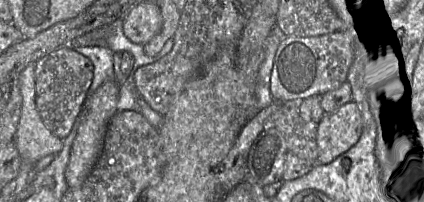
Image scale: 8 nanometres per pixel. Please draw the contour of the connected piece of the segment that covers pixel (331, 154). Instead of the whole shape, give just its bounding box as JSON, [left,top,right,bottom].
[317,100,362,163]

